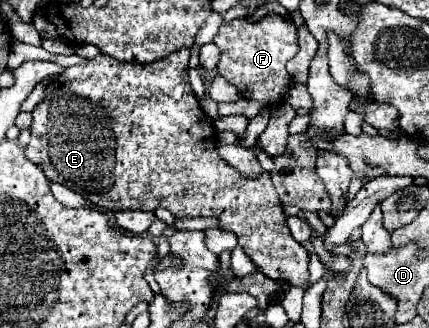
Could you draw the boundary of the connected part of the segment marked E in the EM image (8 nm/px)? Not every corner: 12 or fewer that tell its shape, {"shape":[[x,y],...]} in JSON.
{"shape":[[181,48],[53,76],[25,148],[101,210],[211,216],[305,286],[269,172],[217,154]]}

